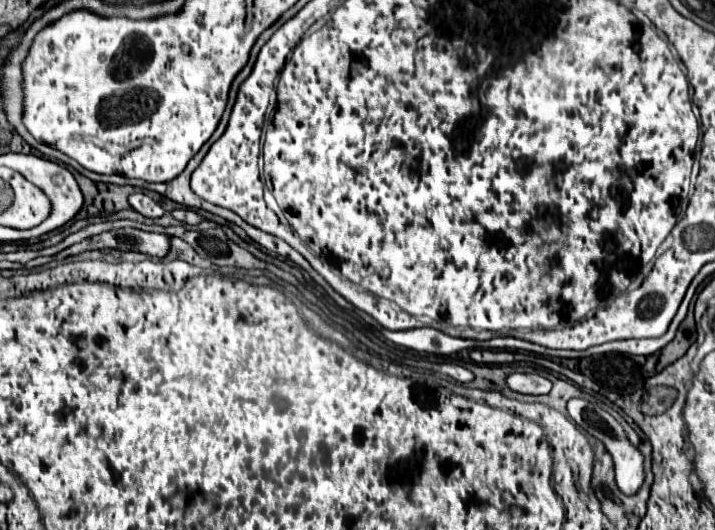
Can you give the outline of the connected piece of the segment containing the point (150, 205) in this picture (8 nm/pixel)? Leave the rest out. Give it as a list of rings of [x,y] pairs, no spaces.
[[[143,193],[131,195],[131,197],[129,197],[129,203],[131,203],[131,207],[133,207],[137,213],[141,213],[141,215],[145,215],[145,217],[159,219],[159,217],[165,215],[165,209],[161,207],[161,204],[157,203],[151,197],[143,195]]]

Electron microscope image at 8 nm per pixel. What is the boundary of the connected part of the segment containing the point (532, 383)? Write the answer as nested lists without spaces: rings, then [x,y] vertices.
[[[513,373],[507,377],[507,385],[513,391],[529,395],[545,395],[551,391],[551,381],[537,373]]]

